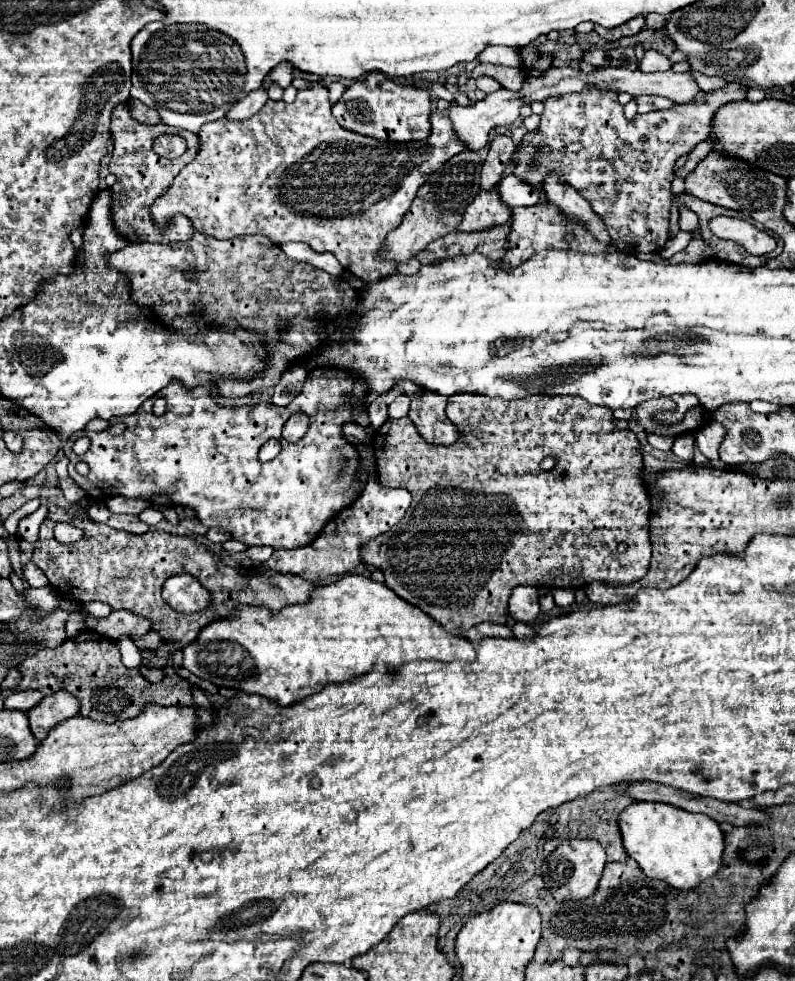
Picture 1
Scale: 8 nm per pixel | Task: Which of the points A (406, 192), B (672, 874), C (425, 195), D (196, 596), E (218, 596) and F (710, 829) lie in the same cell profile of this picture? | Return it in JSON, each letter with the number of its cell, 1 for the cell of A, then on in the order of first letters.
{"A":1,"B":2,"C":3,"D":4,"E":5,"F":2}

